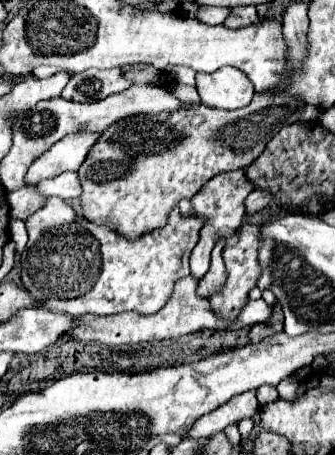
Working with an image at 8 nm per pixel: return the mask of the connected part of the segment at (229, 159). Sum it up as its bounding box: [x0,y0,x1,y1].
[77,94,305,240]

